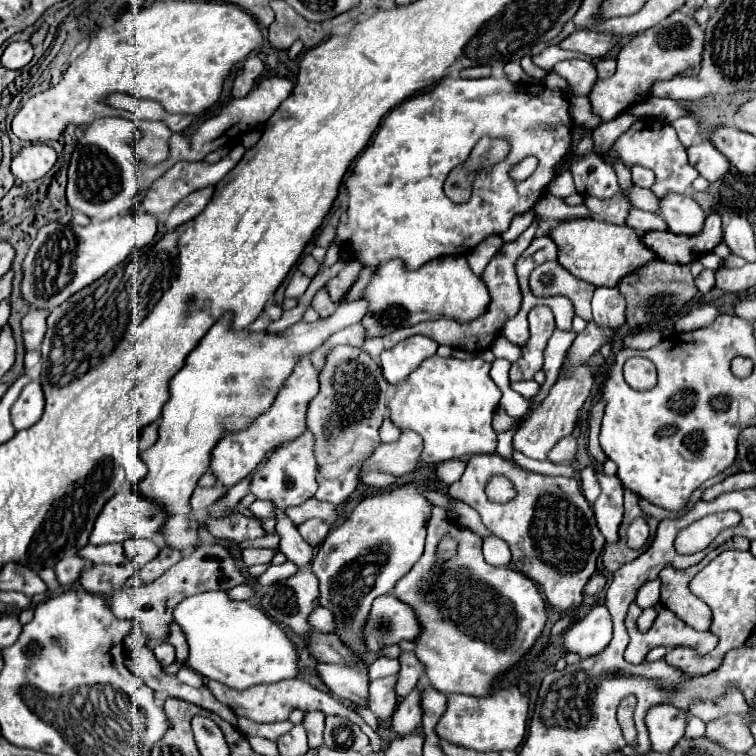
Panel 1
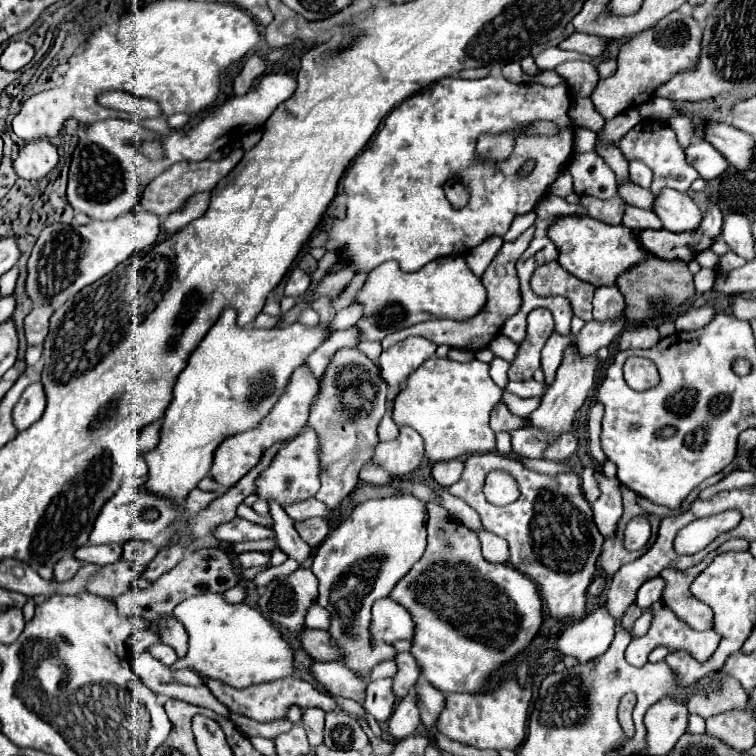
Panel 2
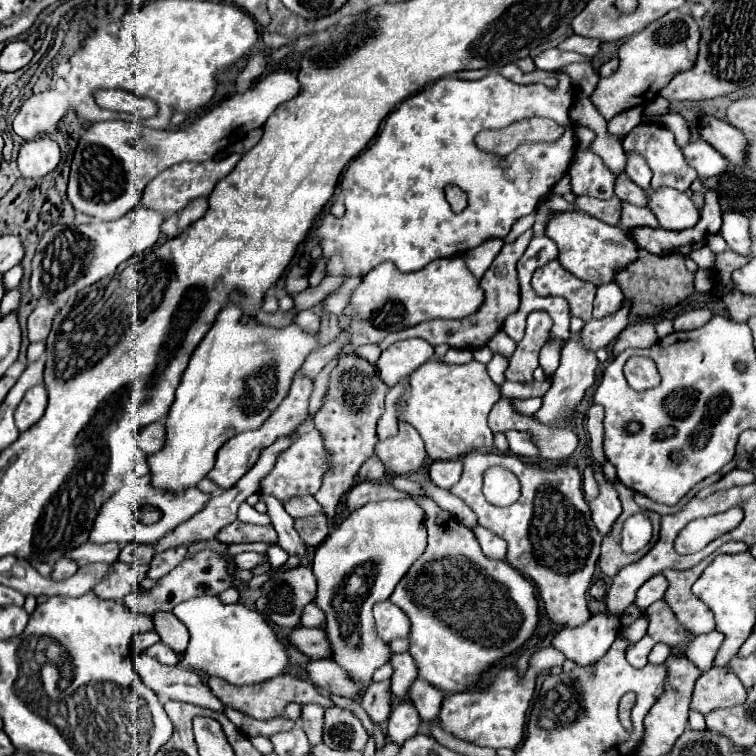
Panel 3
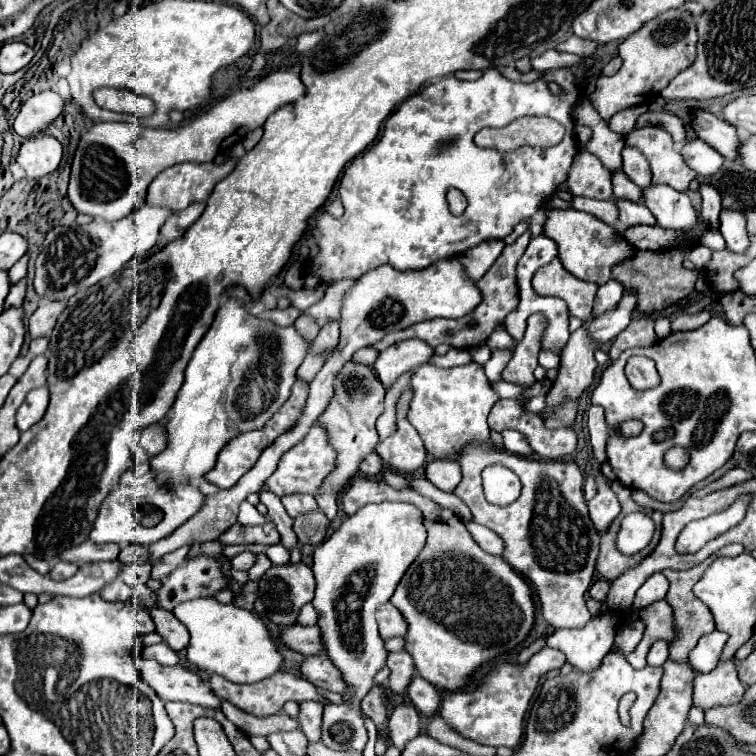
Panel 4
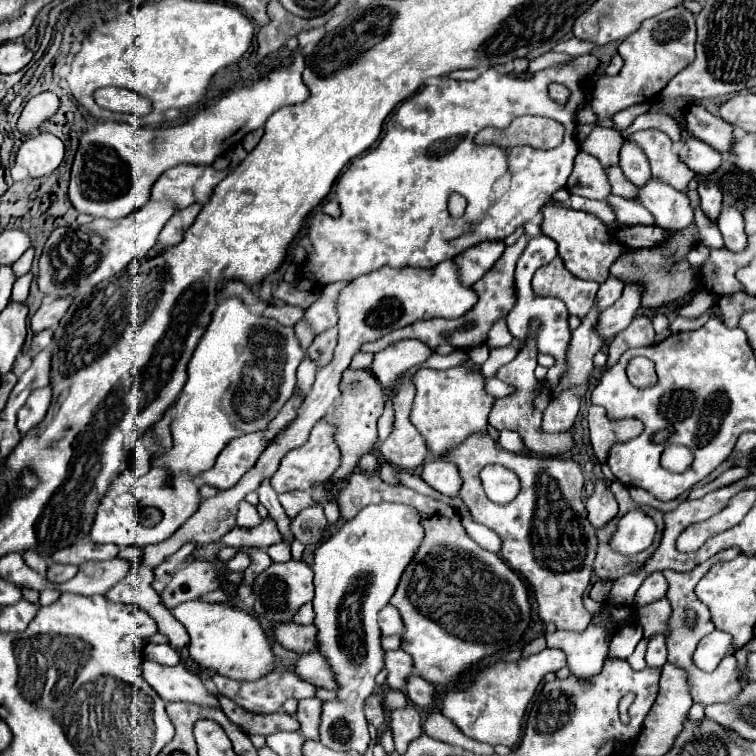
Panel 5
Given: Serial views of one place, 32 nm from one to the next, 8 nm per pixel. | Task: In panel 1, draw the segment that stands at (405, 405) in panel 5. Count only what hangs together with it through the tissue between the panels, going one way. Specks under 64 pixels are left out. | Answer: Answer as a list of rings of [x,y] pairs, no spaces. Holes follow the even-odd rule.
[[[404,430],[398,442],[380,444],[372,456],[364,460],[362,472],[378,470],[392,476],[410,474],[420,462],[420,436]]]

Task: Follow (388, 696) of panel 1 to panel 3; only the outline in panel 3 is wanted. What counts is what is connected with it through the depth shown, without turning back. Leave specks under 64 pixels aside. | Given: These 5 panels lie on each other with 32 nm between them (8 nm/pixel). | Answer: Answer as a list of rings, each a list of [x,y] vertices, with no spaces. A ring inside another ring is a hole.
[[[390,680],[372,682],[362,698],[362,708],[366,714],[376,722],[384,724],[392,712],[392,692],[390,692]]]

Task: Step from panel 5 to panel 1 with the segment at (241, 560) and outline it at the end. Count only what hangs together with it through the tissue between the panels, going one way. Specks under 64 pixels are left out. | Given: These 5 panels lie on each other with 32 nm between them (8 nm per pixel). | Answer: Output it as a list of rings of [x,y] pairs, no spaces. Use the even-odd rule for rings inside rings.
[[[246,548],[242,552],[242,560],[246,566],[254,566],[254,564],[270,564],[270,560],[274,558],[278,550],[276,548]]]

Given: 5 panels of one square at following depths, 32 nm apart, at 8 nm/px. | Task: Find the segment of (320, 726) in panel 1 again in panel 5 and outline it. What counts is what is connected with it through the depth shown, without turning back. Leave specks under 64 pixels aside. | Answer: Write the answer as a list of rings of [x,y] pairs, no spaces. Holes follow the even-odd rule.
[[[318,698],[316,700],[300,700],[300,704],[298,704],[298,722],[300,722],[300,732],[308,740],[318,740],[320,714],[322,714],[322,702]]]

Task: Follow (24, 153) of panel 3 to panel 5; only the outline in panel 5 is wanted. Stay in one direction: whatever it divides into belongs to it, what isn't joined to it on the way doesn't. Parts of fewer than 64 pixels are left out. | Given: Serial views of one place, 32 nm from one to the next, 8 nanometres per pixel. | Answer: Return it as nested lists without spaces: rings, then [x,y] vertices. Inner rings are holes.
[[[48,132],[28,136],[16,154],[16,162],[28,170],[32,178],[54,172],[64,158],[64,144]]]

